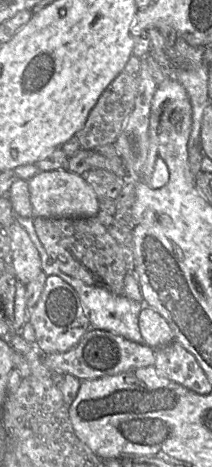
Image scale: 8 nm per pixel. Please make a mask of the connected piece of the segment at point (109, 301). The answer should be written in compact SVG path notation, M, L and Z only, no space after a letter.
M16 216L16 222L18 222L28 233L31 241L35 245L39 252L41 259L42 271L47 276L58 276L66 283L68 283L78 294L81 303L86 310L86 314L90 321L90 329L93 330L106 330L116 335L120 335L128 340L134 341L139 344L145 344L145 341L140 333L139 329L139 315L144 308L144 299L141 292L141 288L137 277L134 273L127 273L124 278L124 290L123 295L115 295L107 288L103 286L88 285L83 281L73 278L63 273L52 258L47 254L41 241L39 240L34 228L33 218L23 218Z

